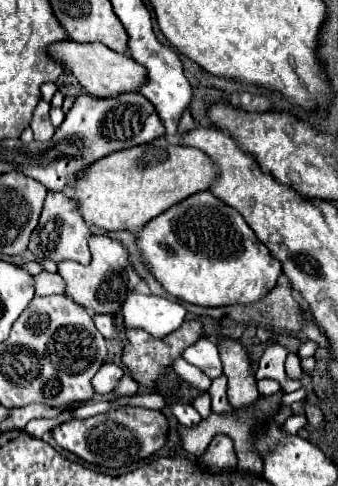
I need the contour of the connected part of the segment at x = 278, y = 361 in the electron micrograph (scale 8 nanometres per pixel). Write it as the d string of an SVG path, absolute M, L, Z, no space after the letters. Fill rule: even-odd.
M273 344L273 346L267 346L261 360L259 360L259 370L257 370L257 380L263 380L263 378L275 378L281 388L285 392L293 392L293 390L299 390L302 384L299 380L291 380L285 376L285 358L287 358L287 350L281 346L281 344Z

